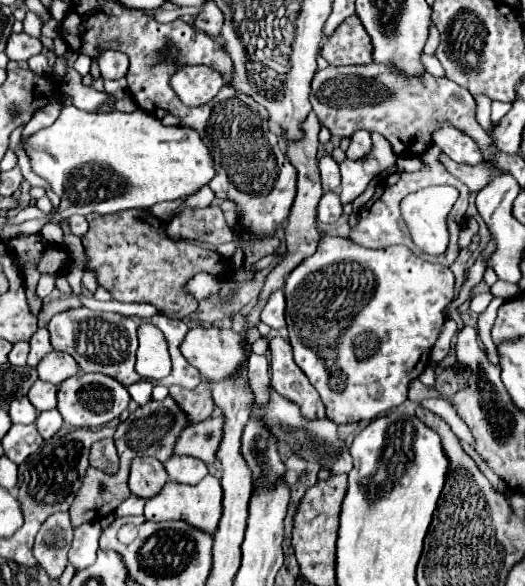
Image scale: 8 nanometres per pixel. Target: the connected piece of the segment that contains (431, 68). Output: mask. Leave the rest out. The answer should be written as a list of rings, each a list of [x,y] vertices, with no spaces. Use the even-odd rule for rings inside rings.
[[[423,54],[423,56],[421,56],[421,62],[425,64],[425,68],[427,68],[427,72],[429,72],[431,76],[439,76],[439,78],[445,76],[445,70],[443,70],[443,66],[441,66],[441,62],[439,62],[437,58]]]

